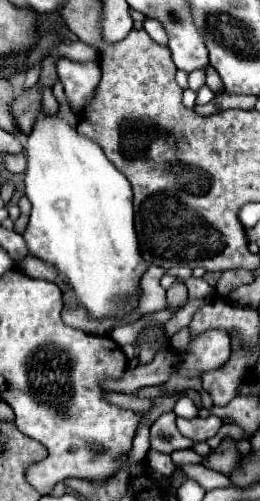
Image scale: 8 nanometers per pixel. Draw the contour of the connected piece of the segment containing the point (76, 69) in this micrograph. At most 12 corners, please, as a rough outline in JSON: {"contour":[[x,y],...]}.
{"contour":[[57,61],[73,113],[83,113],[99,83],[99,63]]}

